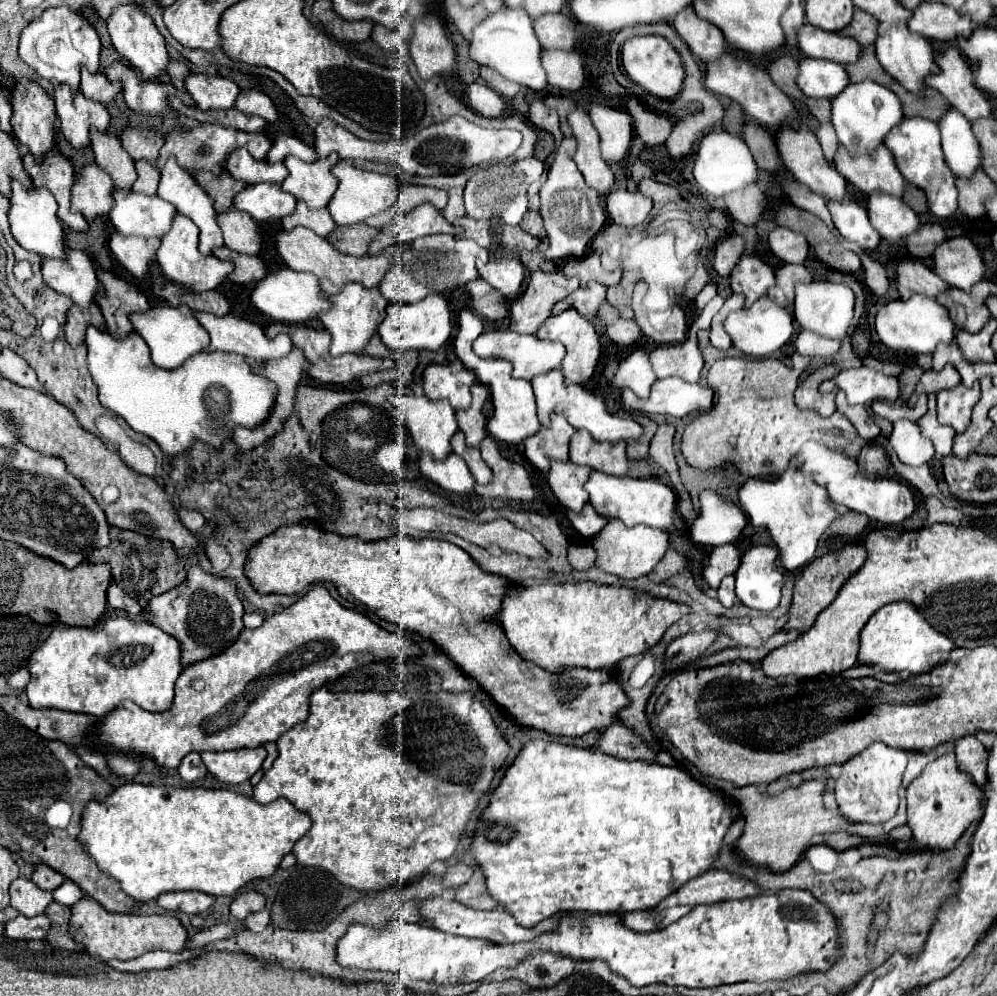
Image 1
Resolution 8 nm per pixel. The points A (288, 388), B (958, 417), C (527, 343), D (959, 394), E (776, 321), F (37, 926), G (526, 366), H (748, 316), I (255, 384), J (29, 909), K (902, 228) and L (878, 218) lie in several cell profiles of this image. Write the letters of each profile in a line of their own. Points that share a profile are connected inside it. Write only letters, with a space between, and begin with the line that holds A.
A
B D
C G
E H
F
I
J
K L

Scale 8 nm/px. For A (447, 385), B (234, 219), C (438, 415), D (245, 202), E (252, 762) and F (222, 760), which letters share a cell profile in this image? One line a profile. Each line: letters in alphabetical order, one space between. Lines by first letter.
A
B
C
D
E F

